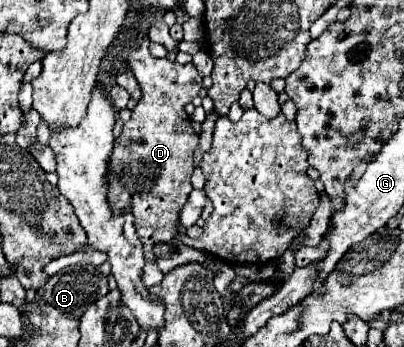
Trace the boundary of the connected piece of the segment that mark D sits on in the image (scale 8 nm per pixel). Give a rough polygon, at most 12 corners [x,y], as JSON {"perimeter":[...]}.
{"perimeter":[[128,65],[142,99],[108,159],[108,205],[132,213],[144,259],[192,193],[186,105],[198,69]]}

